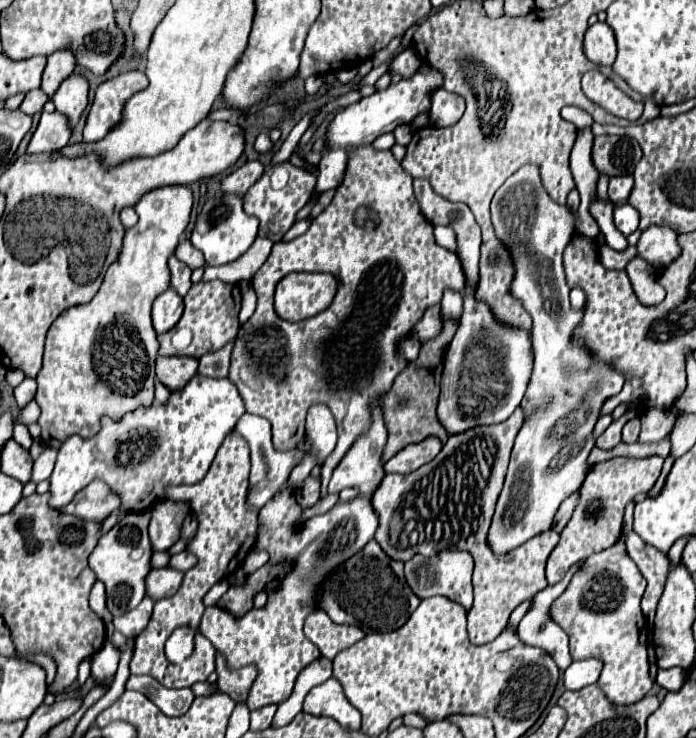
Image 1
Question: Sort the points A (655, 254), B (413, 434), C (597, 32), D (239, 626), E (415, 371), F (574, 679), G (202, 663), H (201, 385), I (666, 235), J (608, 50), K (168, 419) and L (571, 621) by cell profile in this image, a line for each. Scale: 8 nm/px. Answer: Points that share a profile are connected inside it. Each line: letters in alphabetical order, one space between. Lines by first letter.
A I
B E
C J
D
F
G
H K
L

